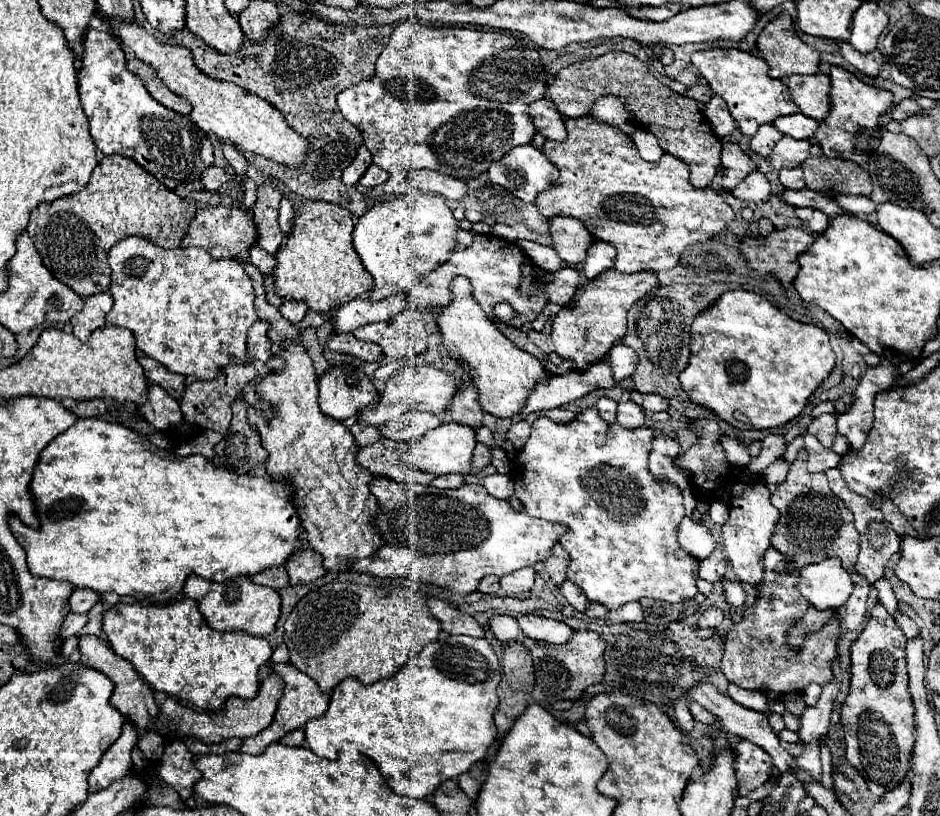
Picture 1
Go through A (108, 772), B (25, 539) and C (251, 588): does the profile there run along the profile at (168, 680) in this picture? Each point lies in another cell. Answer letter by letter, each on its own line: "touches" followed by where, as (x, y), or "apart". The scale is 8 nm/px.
A: apart
B: touches (154, 603)
C: touches (218, 629)

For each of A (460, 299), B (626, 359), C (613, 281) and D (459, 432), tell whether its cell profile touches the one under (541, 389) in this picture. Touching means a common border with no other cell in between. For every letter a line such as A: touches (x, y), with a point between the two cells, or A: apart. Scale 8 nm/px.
A: touches (529, 394)
B: touches (610, 370)
C: touches (588, 366)
D: apart

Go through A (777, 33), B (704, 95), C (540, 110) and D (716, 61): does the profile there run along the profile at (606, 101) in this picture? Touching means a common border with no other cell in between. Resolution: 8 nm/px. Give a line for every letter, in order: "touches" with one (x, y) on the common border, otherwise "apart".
A: apart
B: apart
C: apart
D: apart

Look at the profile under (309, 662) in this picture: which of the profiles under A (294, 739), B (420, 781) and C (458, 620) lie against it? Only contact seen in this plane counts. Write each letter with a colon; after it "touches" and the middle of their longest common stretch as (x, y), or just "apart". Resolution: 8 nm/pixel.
A: apart
B: touches (377, 680)
C: touches (435, 616)

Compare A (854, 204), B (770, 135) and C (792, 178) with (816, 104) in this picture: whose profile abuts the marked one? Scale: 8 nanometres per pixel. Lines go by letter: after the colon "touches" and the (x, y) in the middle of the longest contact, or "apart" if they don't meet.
A: apart
B: apart
C: apart

